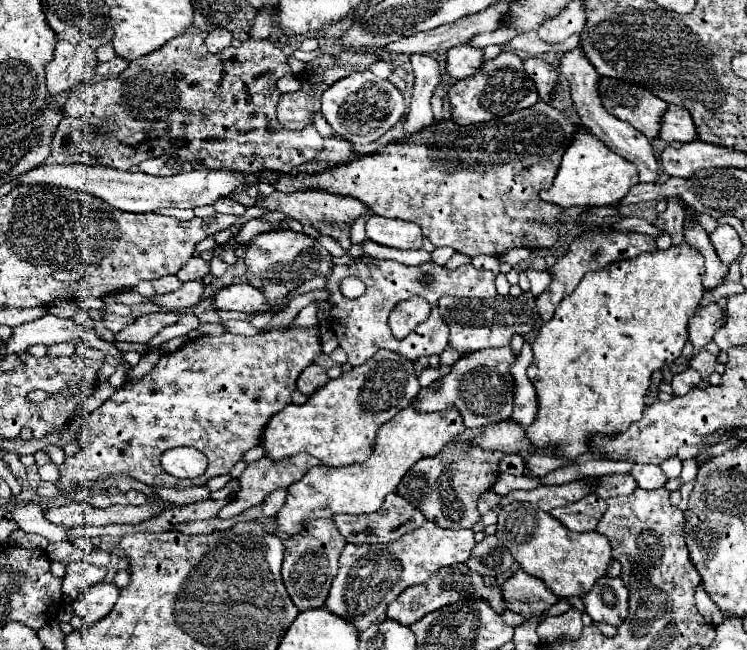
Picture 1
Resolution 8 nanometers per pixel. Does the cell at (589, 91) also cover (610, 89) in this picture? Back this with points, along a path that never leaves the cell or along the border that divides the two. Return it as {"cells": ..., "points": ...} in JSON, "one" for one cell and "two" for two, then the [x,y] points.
{"cells":"two","points":[[602,78],[599,83],[599,91],[605,109],[611,115],[617,117],[617,119],[626,121],[629,125],[635,127],[637,131],[643,133]]}

